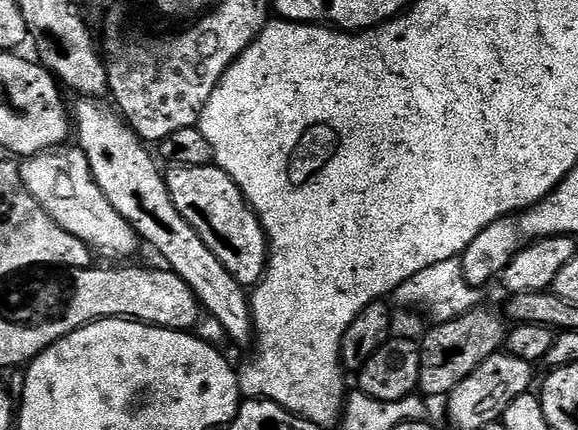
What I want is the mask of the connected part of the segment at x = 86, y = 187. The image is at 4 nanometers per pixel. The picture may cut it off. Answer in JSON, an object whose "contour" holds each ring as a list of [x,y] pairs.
{"contour":[[[77,145],[54,147],[51,151],[43,151],[39,155],[26,156],[19,163],[21,177],[33,193],[33,197],[73,237],[94,250],[101,249],[117,255],[129,255],[141,245],[136,231],[102,193],[89,168],[89,157]]]}

